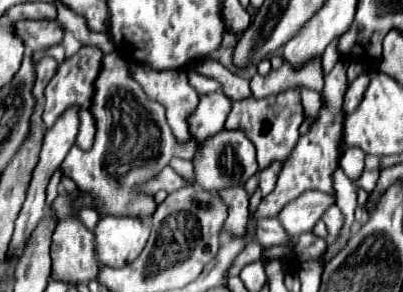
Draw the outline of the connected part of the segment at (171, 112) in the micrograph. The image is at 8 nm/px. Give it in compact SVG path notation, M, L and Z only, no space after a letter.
M132 63L132 73L152 99L166 105L166 117L174 137L178 137L178 141L190 141L186 117L190 117L194 105L198 105L198 93L188 85L188 75L182 69L154 71L142 63Z

